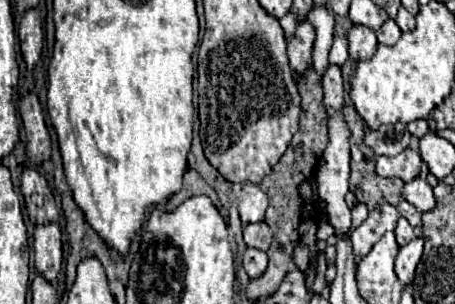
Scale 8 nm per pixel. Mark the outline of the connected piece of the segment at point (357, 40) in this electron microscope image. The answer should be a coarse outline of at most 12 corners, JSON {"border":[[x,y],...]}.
{"border":[[366,25],[348,33],[348,51],[354,61],[368,59],[378,47],[376,33]]}

